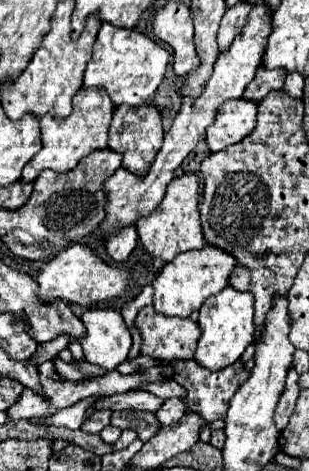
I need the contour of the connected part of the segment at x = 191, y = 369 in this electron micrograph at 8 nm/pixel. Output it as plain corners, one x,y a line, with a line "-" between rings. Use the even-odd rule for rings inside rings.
174,359
170,363
170,367
174,367
174,381
178,385
182,385
188,393
188,403
190,403
190,411
198,413
206,423
212,423
216,419
224,419
226,417
226,411
228,411
228,403
232,399
232,395
238,391
238,387
248,379
250,371
244,369
244,361
236,361
234,365
222,369
222,371
208,371
200,365
196,365
194,359
190,361
180,361
180,359

